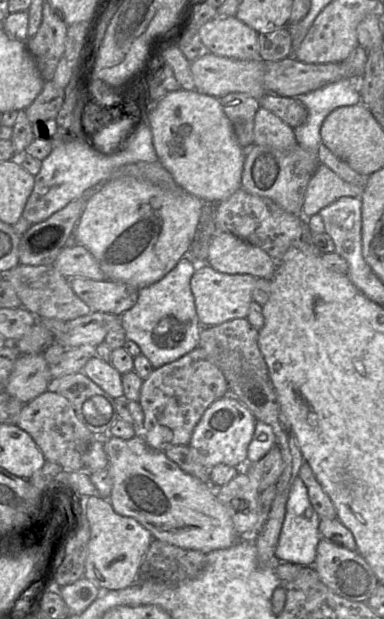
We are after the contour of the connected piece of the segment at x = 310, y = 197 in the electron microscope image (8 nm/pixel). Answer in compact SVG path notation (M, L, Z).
M319 163L307 186L302 217L310 218L341 197L361 199L363 189L342 180L326 165Z

